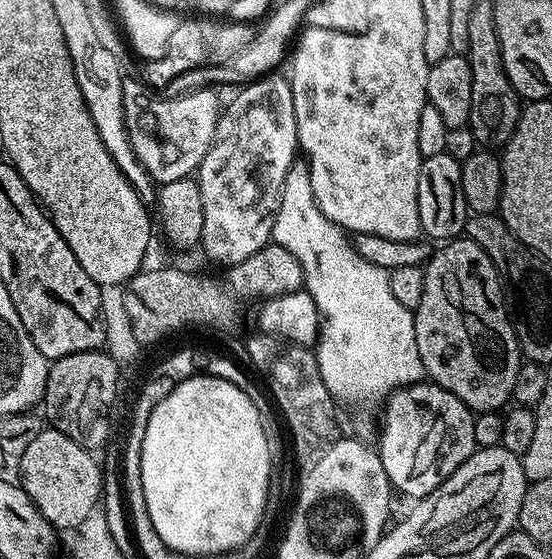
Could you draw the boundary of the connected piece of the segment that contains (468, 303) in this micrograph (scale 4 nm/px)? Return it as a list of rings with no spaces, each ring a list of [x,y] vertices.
[[[454,239],[438,249],[424,266],[423,303],[413,314],[425,377],[451,391],[474,414],[504,410],[513,396],[523,354],[501,276],[487,251],[471,240]]]

